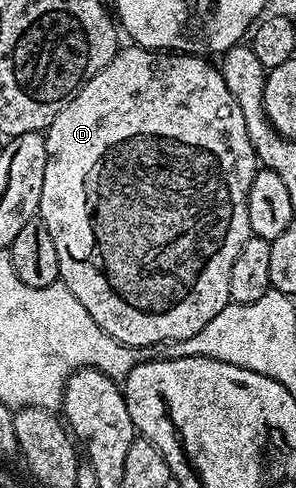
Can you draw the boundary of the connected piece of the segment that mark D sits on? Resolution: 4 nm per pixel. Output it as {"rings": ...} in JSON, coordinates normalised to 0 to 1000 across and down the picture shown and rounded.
{"rings":[[[449,88],[429,94],[429,100],[426,94],[402,98],[345,143],[277,174],[260,195],[149,266],[162,326],[149,334],[149,383],[135,393],[125,443],[176,480],[176,498],[189,498],[206,582],[226,584],[243,605],[284,621],[284,637],[297,637],[297,645],[311,645],[378,695],[422,707],[503,711],[554,699],[618,699],[662,686],[689,662],[730,654],[730,645],[777,623],[784,543],[851,484],[838,457],[838,391],[851,367],[872,357],[878,332],[838,285],[838,260],[824,260],[811,211],[784,203],[784,186],[770,186],[770,170],[757,170],[750,143],[733,131],[706,133],[693,115],[652,109],[476,100]]]}

